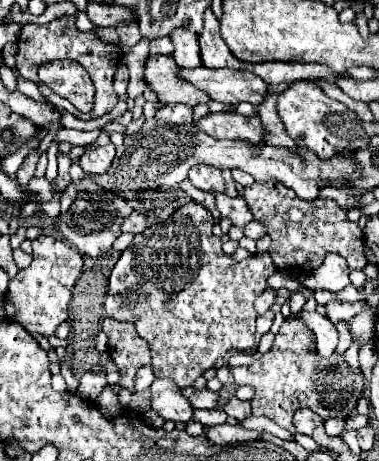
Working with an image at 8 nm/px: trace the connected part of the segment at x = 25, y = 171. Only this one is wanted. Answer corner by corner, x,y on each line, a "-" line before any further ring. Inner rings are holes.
32,150
17,172
16,178
22,187
26,187
28,182
32,180
34,170
36,170
36,164
38,164
38,154
36,154
36,150

